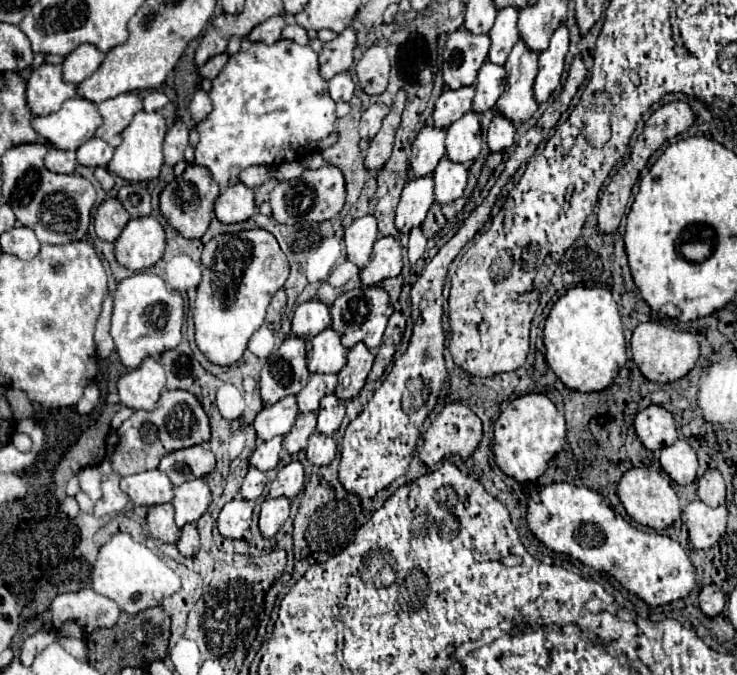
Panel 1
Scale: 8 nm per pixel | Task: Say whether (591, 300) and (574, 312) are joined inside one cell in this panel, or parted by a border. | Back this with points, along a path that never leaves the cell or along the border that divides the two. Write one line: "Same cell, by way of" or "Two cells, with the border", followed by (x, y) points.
Same cell, by way of (585, 312)

